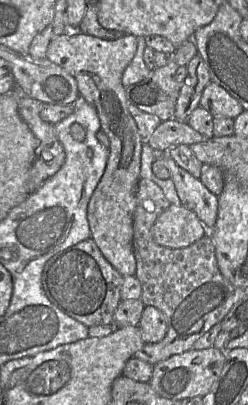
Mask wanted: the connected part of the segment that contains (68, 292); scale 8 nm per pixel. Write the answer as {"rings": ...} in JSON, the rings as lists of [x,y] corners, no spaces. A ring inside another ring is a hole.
{"rings":[[[93,239],[71,246],[44,265],[44,292],[50,302],[69,317],[85,326],[111,326],[121,301],[123,276],[105,259]]]}

